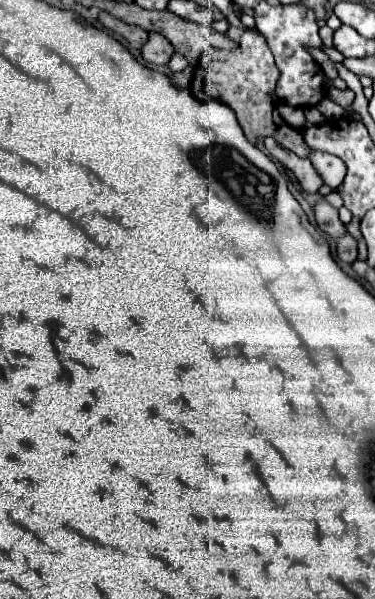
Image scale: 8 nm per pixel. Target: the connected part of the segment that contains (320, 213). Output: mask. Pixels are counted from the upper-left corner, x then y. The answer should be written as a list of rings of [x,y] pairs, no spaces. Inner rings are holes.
[[[323,197],[315,205],[315,219],[317,219],[319,229],[329,233],[335,239],[345,233],[345,225],[339,219],[339,211],[327,199],[323,199]]]

